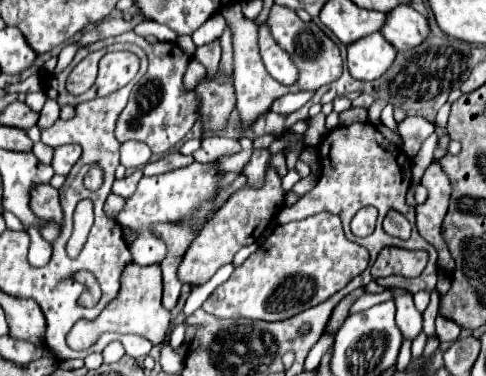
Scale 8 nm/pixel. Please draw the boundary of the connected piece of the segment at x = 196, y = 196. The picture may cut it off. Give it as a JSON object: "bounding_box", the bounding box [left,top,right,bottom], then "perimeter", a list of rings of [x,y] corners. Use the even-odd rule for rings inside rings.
{"bounding_box":[118,162,224,266],"perimeter":[[[194,162],[186,168],[172,170],[166,174],[158,174],[150,178],[144,176],[138,182],[136,192],[126,200],[124,210],[118,214],[120,226],[130,226],[138,230],[138,238],[130,244],[134,262],[140,266],[160,264],[162,258],[166,256],[166,242],[156,238],[154,226],[162,222],[190,222],[190,218],[194,218],[194,214],[198,212],[198,206],[214,198],[216,190],[220,188],[222,178],[224,178],[224,170],[216,162],[210,162],[210,164]]]}

